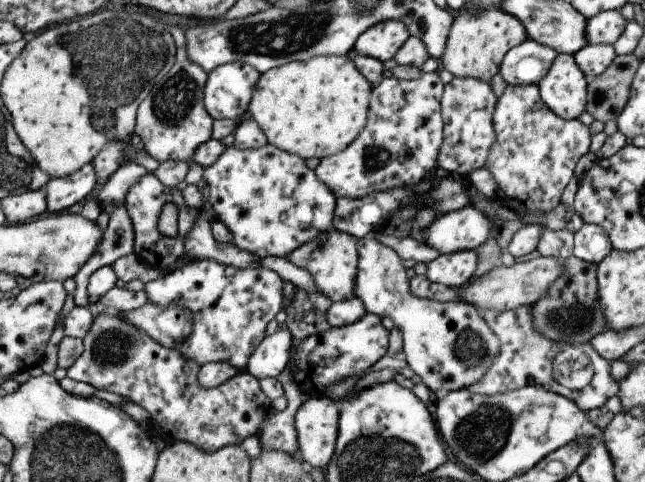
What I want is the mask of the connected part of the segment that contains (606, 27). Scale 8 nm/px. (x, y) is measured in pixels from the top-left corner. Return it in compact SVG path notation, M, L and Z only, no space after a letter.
M618 10L598 12L586 19L585 38L589 44L612 45L623 32L626 20Z

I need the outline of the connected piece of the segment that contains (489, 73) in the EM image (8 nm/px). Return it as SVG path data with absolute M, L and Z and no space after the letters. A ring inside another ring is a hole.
M487 9L481 13L461 10L454 14L453 22L447 33L446 45L440 56L439 67L454 77L477 79L489 84L498 73L501 59L508 50L525 40L525 28L509 13Z

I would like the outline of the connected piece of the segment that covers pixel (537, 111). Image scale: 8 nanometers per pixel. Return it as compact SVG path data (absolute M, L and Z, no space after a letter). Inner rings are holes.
M507 85L501 96L496 98L492 125L495 140L483 168L486 168L495 180L495 194L498 195L496 201L518 213L535 209L544 212L553 210L560 203L561 193L573 175L577 160L588 151L588 126L577 119L563 120L552 113L540 101L537 85Z

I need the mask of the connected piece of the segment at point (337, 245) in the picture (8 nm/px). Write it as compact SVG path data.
M329 229L327 232L317 235L308 243L292 250L284 257L296 267L311 273L318 292L328 296L332 302L335 302L354 296L357 256L355 237L339 231L331 232Z

